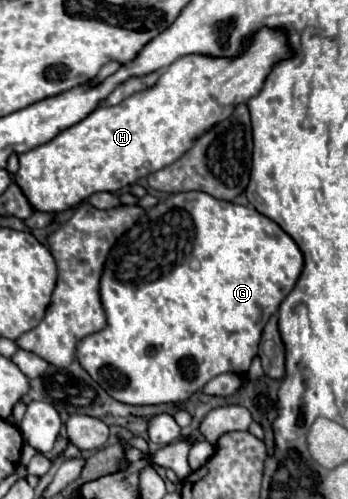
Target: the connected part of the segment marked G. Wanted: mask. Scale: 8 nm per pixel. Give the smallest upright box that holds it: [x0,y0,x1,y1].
[76,192,304,404]

